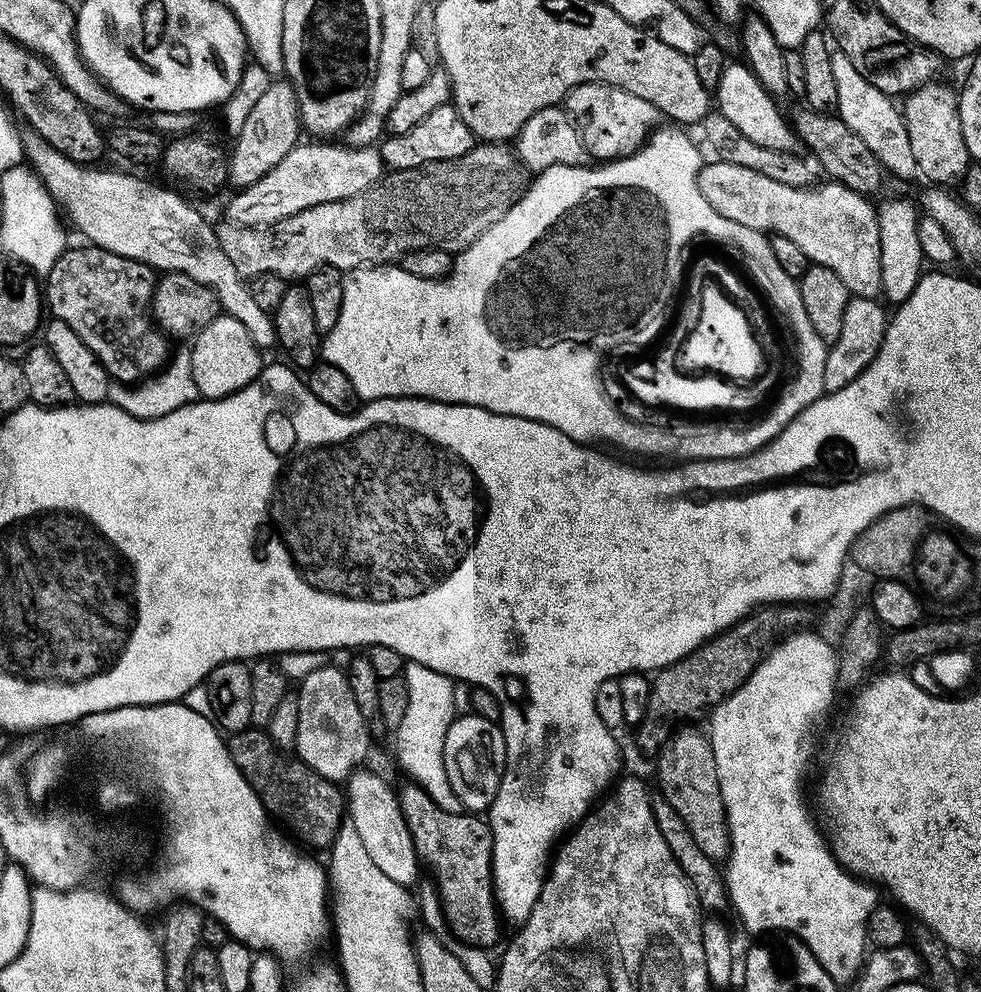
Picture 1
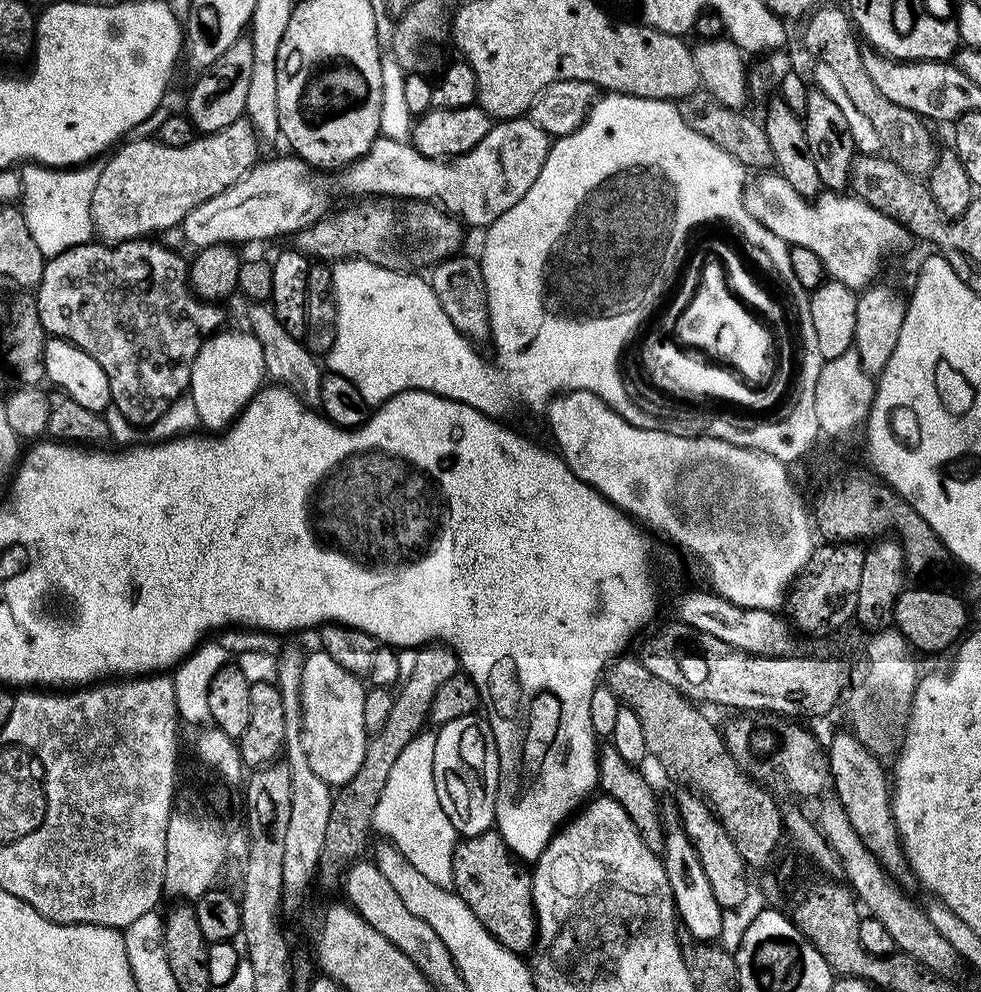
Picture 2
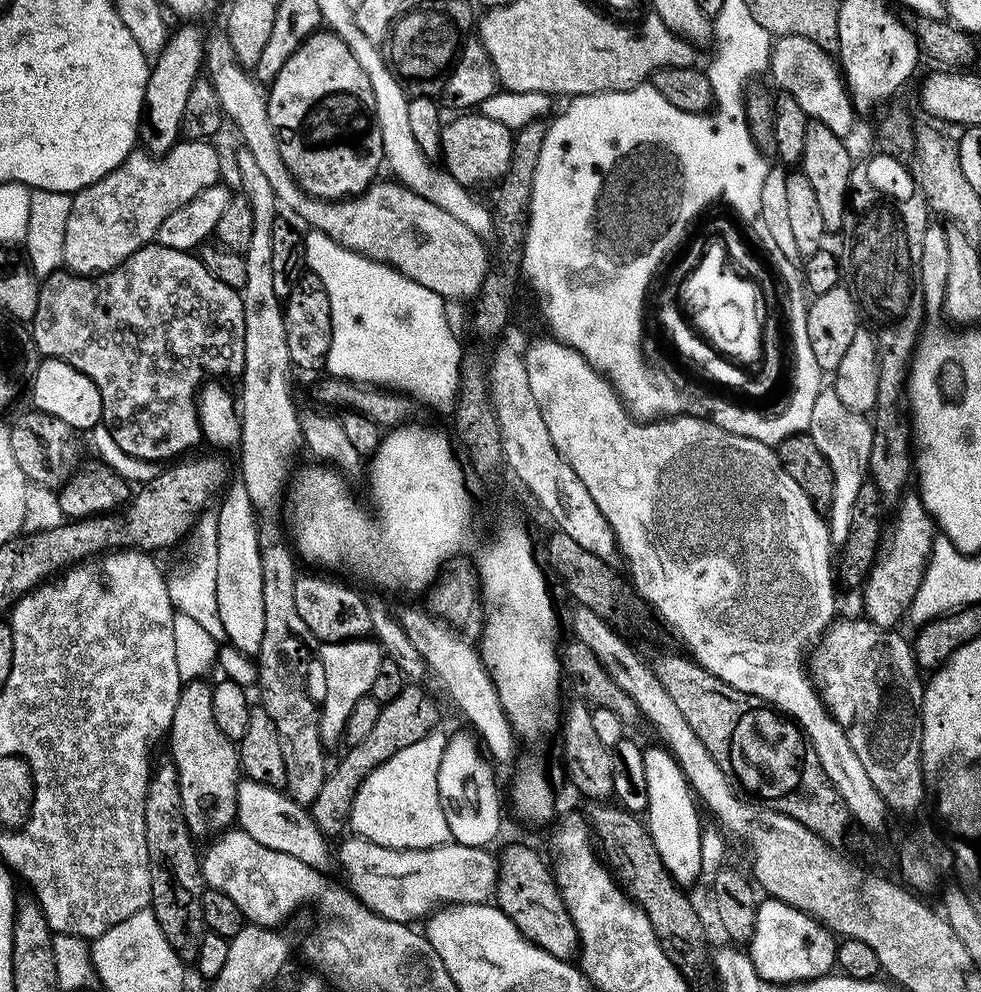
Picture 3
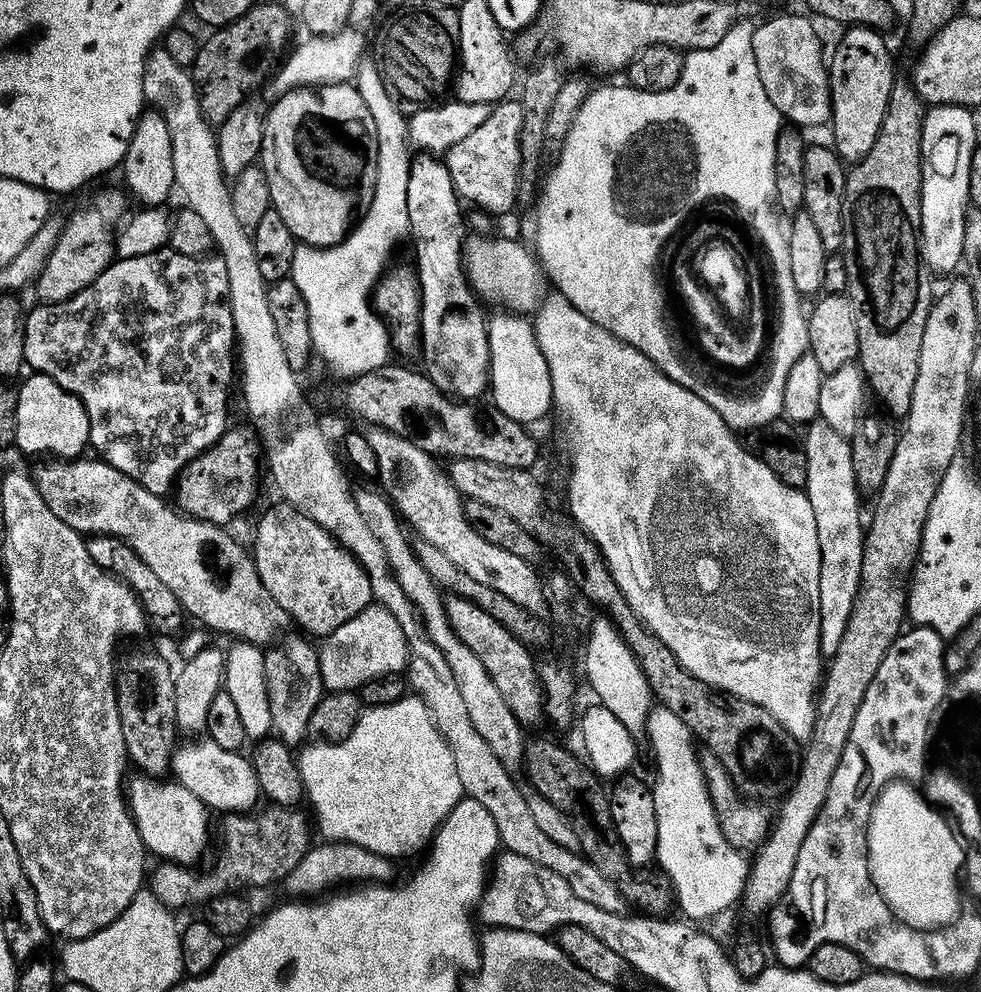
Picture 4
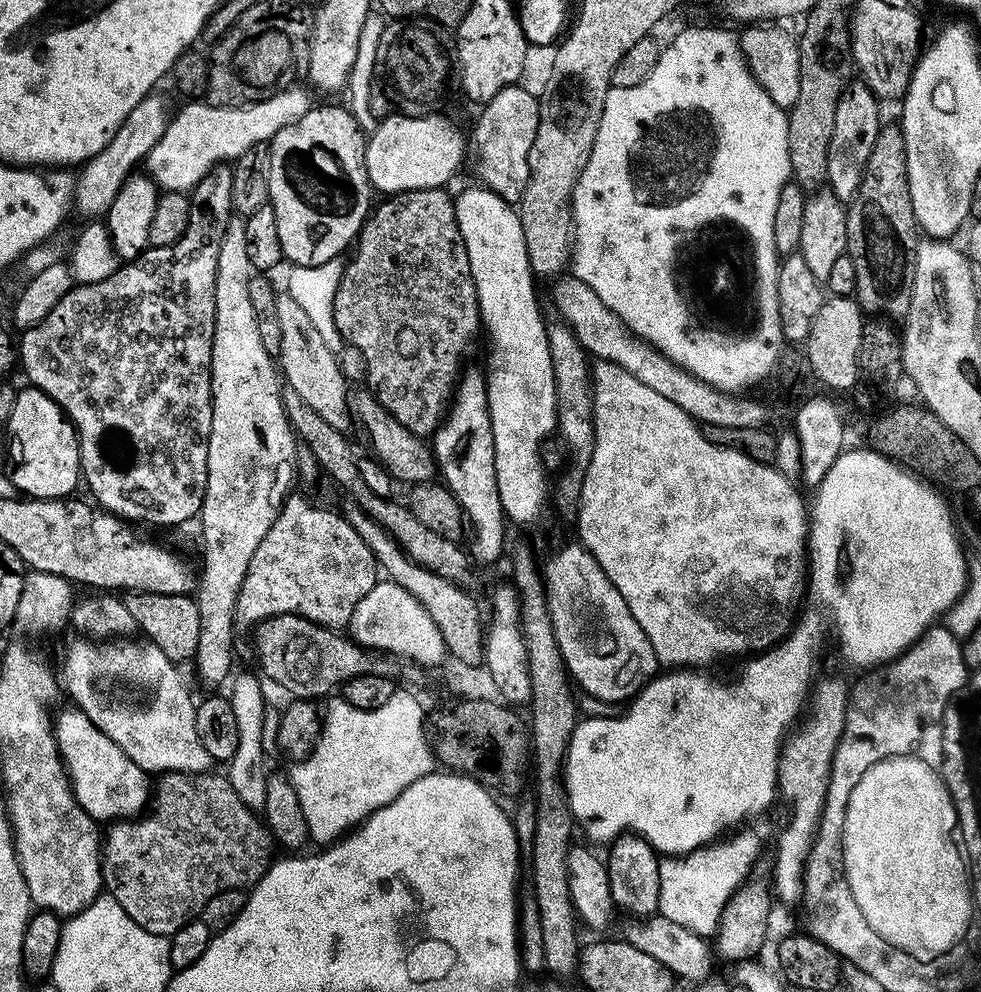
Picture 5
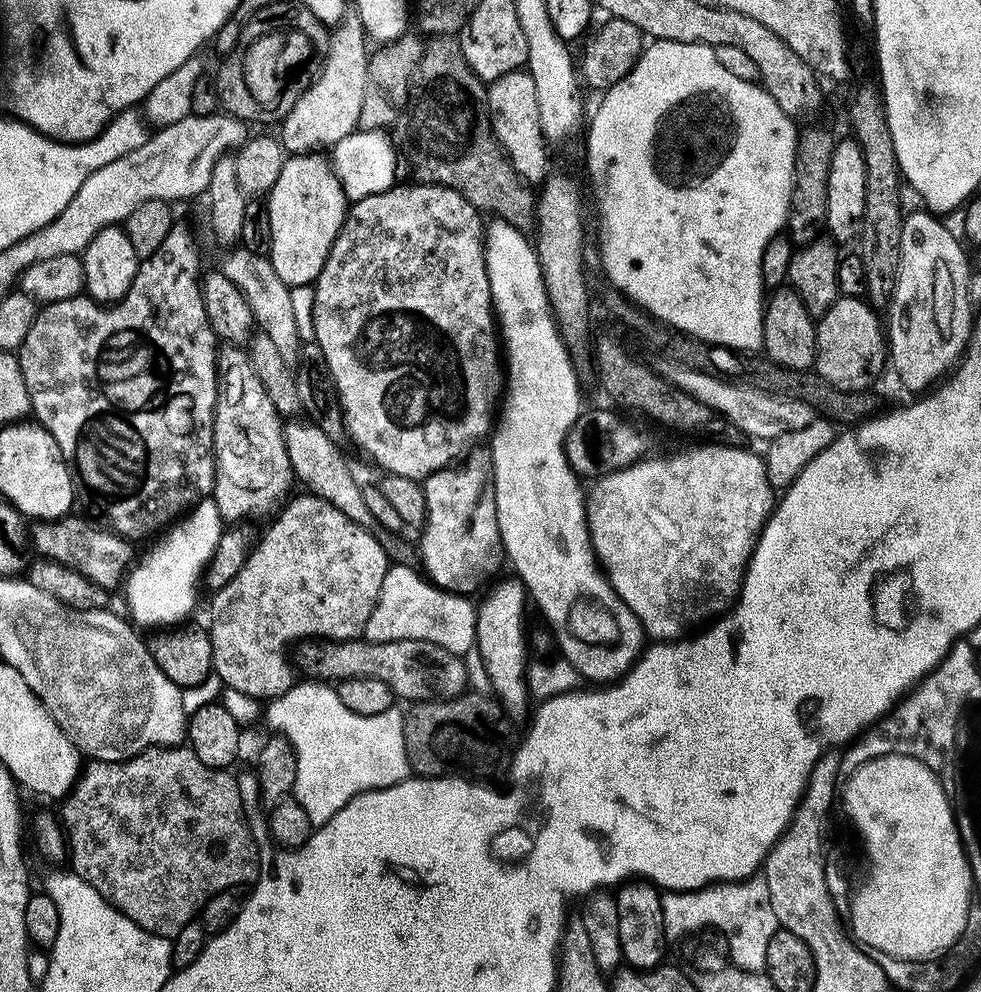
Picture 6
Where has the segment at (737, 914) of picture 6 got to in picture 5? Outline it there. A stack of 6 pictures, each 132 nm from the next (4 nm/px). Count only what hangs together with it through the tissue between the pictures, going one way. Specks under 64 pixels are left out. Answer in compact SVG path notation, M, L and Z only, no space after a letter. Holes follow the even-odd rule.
M733 831L727 838L696 848L687 856L661 859L659 915L701 934L715 933L726 902L753 875L752 867L760 856L759 834L744 831Z

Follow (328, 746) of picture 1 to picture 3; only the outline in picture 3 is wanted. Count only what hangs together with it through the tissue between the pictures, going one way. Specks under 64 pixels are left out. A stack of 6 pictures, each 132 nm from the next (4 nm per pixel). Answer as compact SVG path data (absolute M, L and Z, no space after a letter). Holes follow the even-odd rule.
M372 638L343 640L333 644L321 643L320 668L324 671L324 702L319 705L320 738L324 746L340 744L344 738L344 727L350 718L350 710L358 706L363 696L371 693L378 666L386 659L384 649Z

